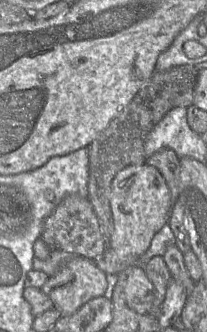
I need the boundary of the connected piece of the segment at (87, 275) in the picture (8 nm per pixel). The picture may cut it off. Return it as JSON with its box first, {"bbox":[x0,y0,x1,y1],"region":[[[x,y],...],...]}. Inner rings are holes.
{"bbox":[41,255,106,316],"region":[[[79,255],[65,262],[41,288],[62,316],[72,315],[89,300],[104,296],[106,289],[106,274],[95,260]]]}

